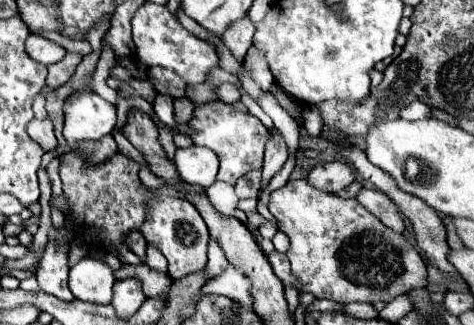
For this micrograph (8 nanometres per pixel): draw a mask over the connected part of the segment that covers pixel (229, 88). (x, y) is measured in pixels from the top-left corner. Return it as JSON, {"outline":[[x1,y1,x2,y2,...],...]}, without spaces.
{"outline":[[222,84,218,88,218,98,226,104,232,104,236,100,240,100,240,90,234,86,234,84]]}

